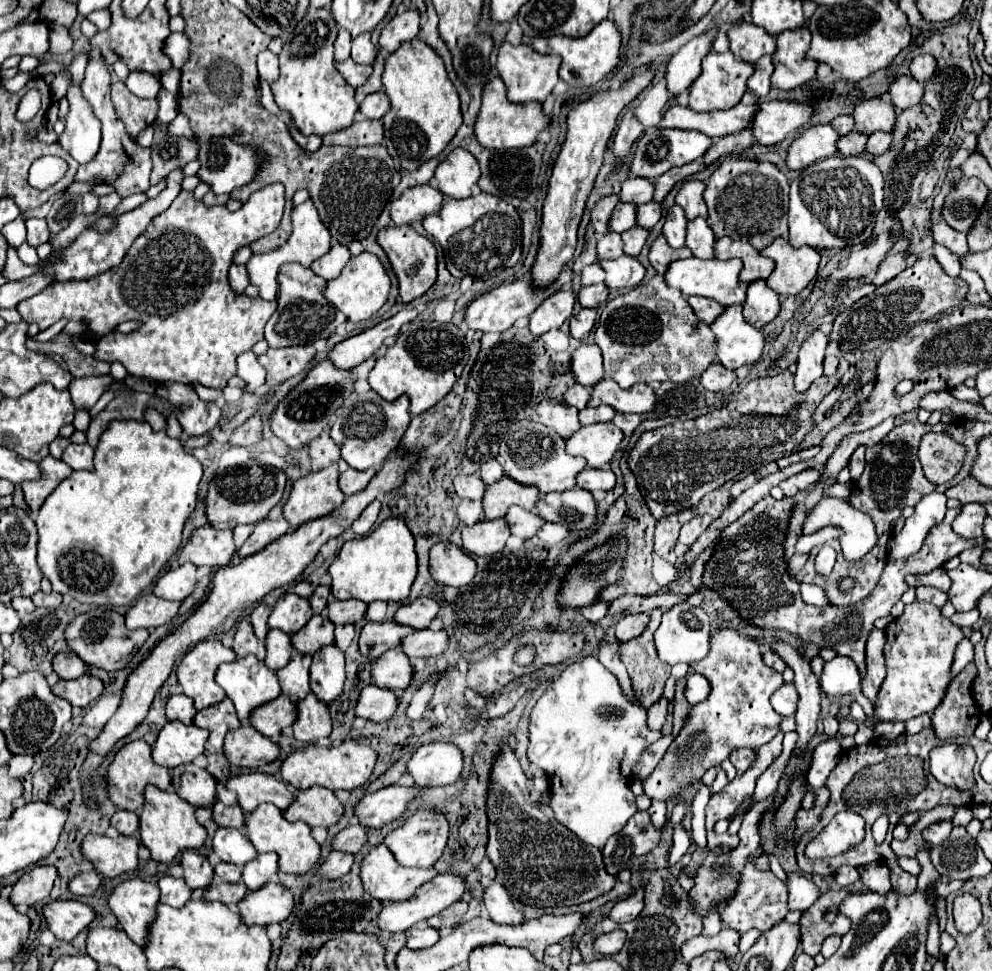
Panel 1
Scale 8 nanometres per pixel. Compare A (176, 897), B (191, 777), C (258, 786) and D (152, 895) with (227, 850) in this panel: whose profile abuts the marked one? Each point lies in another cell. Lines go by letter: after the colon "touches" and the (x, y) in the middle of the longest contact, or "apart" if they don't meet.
A: apart
B: apart
C: apart
D: apart

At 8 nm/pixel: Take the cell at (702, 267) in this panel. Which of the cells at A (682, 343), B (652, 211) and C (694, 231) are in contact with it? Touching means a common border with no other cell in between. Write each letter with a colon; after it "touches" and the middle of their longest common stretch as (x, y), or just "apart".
A: touches (674, 286)
B: apart
C: touches (702, 258)

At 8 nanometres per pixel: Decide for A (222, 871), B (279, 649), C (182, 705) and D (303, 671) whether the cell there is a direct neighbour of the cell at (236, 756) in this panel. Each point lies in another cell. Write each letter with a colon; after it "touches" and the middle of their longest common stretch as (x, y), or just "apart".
A: apart
B: apart
C: apart
D: apart

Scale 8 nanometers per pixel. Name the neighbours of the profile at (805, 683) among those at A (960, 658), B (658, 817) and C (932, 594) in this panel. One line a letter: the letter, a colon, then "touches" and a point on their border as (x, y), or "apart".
A: apart
B: apart
C: apart

